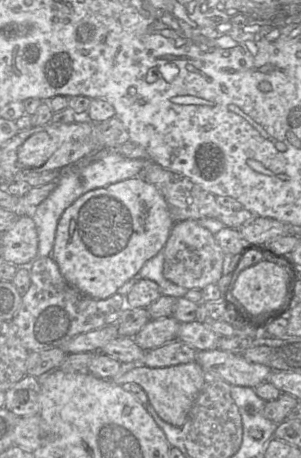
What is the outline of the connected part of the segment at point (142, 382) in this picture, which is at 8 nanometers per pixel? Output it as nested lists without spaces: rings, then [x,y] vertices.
[[[195,361],[161,368],[152,368],[142,364],[123,365],[123,372],[111,380],[118,385],[126,382],[139,384],[160,418],[173,426],[182,427],[204,384],[204,371]]]

